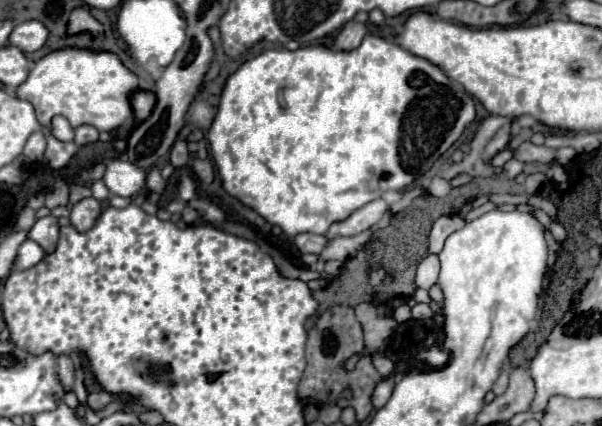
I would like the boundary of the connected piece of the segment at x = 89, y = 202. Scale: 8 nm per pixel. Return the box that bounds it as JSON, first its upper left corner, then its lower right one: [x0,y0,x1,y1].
[70,197,102,231]

